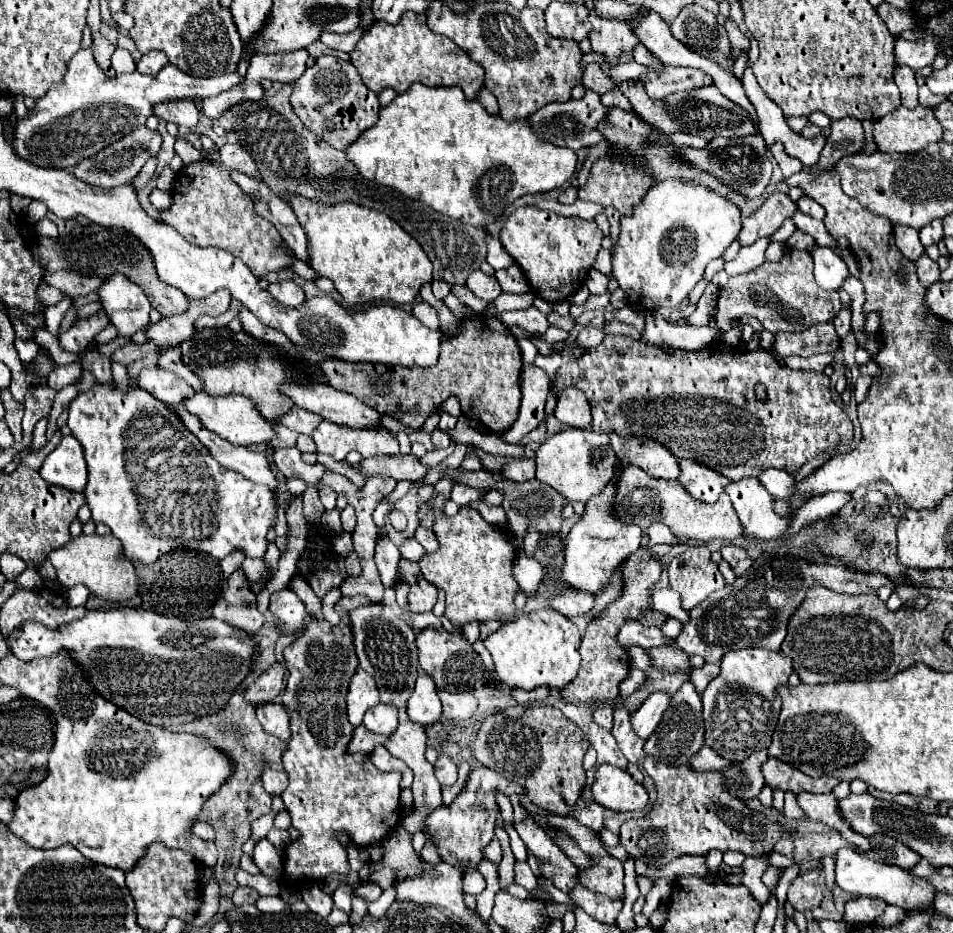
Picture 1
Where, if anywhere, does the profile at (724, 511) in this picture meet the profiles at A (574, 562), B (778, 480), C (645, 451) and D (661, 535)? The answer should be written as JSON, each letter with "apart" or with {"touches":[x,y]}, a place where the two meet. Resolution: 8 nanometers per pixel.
{"A":{"touches":[615,509]},"B":"apart","C":{"touches":[649,474]},"D":{"touches":[667,526]}}

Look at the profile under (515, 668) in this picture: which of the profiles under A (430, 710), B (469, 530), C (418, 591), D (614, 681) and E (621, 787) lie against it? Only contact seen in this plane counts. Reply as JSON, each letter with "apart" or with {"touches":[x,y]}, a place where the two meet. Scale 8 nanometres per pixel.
{"A":"apart","B":{"touches":[510,619]},"C":"apart","D":{"touches":[579,667]},"E":"apart"}

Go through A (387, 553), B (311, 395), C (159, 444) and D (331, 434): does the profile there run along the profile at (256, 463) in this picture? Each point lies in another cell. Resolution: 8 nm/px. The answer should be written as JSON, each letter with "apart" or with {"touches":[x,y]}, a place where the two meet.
{"A":"apart","B":"apart","C":{"touches":[215,458]},"D":"apart"}

